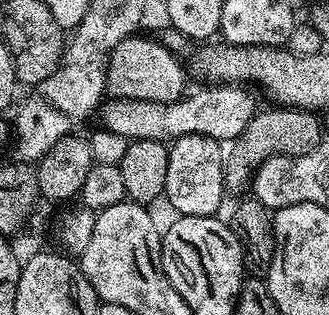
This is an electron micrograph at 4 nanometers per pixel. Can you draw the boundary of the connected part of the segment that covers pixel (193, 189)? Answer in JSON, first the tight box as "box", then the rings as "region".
{"box":[164,134,225,216],"region":[[[187,134],[168,145],[164,199],[182,216],[217,216],[225,196],[225,152],[222,141],[203,134]]]}

